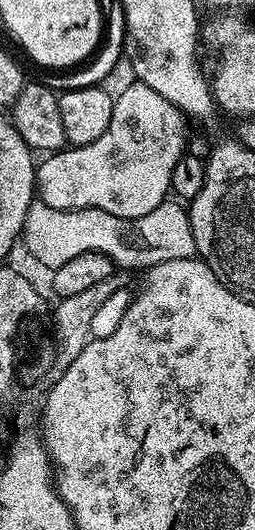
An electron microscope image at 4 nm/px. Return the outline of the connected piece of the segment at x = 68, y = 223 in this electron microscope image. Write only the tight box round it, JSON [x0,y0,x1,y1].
[25,200,196,271]

